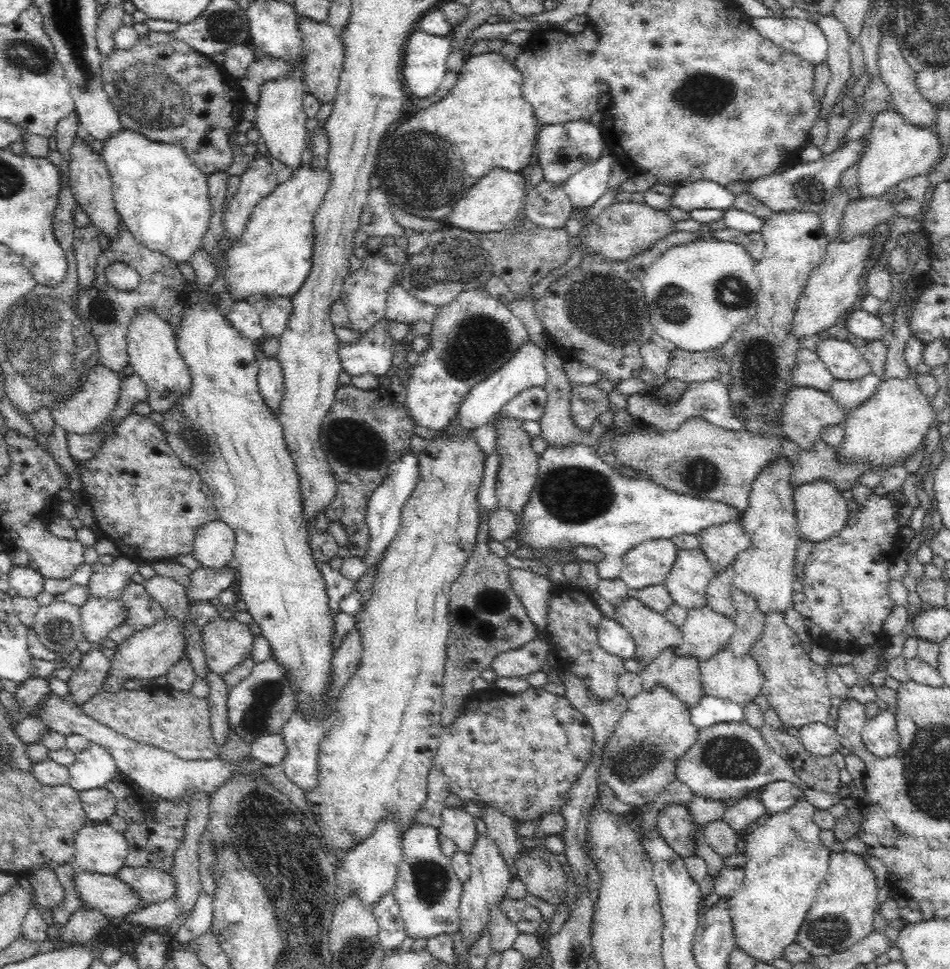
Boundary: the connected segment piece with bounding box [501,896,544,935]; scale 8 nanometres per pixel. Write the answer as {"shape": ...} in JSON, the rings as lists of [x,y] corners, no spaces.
{"shape":[[[504,896],[501,899],[501,908],[517,926],[519,934],[535,935],[540,924],[544,921],[540,911],[528,905],[525,899],[510,899]]]}

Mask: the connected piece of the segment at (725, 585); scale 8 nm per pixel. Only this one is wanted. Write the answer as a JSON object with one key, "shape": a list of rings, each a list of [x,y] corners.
{"shape":[[[732,565],[728,566],[726,570],[717,573],[710,580],[706,592],[705,605],[710,606],[710,609],[720,613],[722,616],[728,616],[730,619],[733,619],[736,613],[731,596],[734,576],[735,570]]]}

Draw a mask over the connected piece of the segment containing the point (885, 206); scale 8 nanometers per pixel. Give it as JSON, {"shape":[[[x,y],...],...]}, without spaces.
{"shape":[[[885,196],[881,199],[866,197],[851,200],[840,221],[837,237],[842,236],[845,240],[850,240],[852,237],[862,236],[896,214],[897,210]]]}

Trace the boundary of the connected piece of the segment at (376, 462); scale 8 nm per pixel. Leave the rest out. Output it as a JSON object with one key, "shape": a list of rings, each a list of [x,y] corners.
{"shape":[[[352,383],[340,385],[319,432],[321,449],[337,485],[336,497],[325,509],[325,516],[346,530],[347,548],[352,556],[362,558],[369,548],[369,529],[365,514],[370,496],[386,478],[389,467],[409,448],[410,436],[417,432],[405,405],[394,399],[391,389],[378,386],[360,390]]]}

